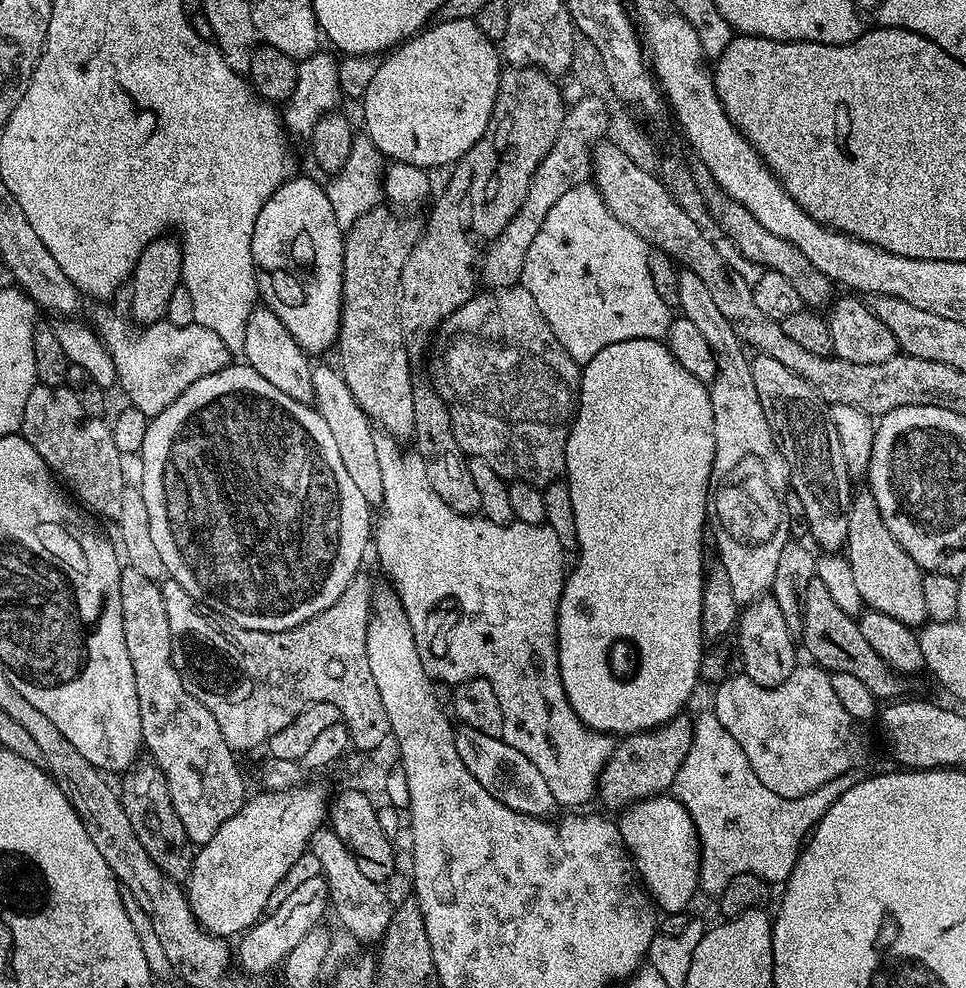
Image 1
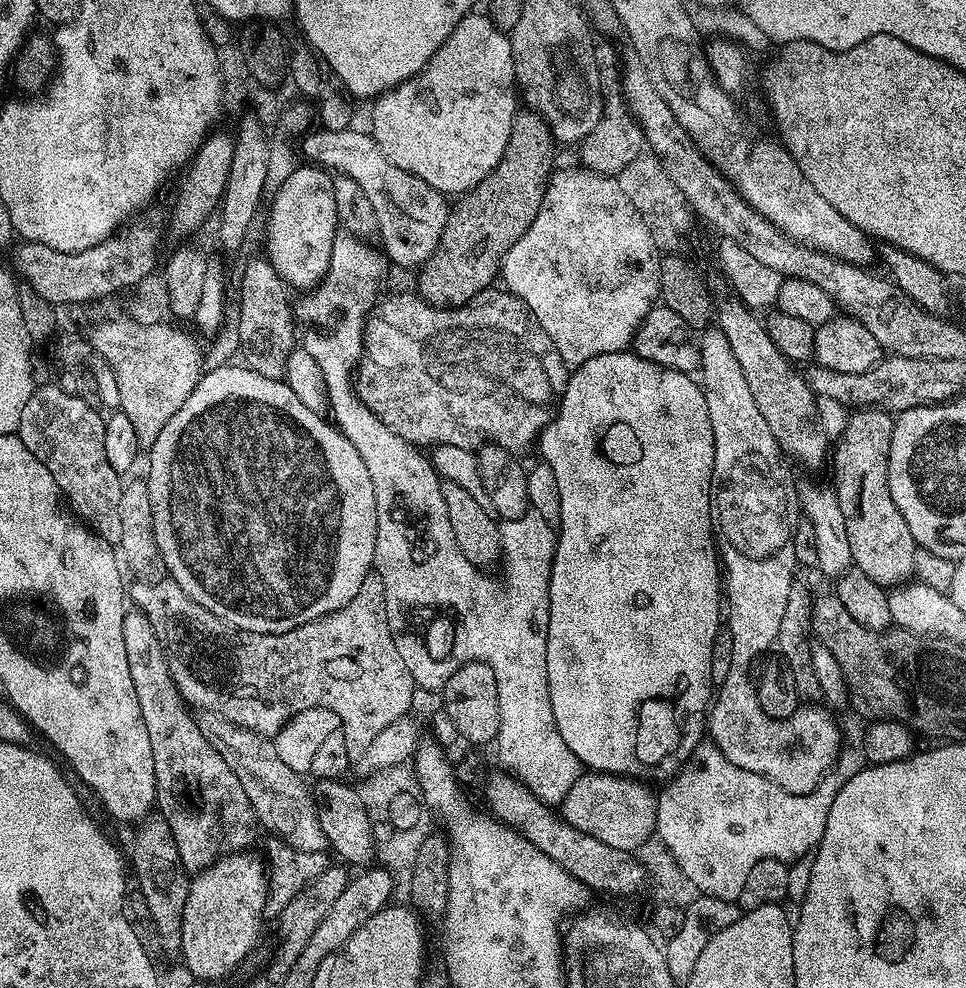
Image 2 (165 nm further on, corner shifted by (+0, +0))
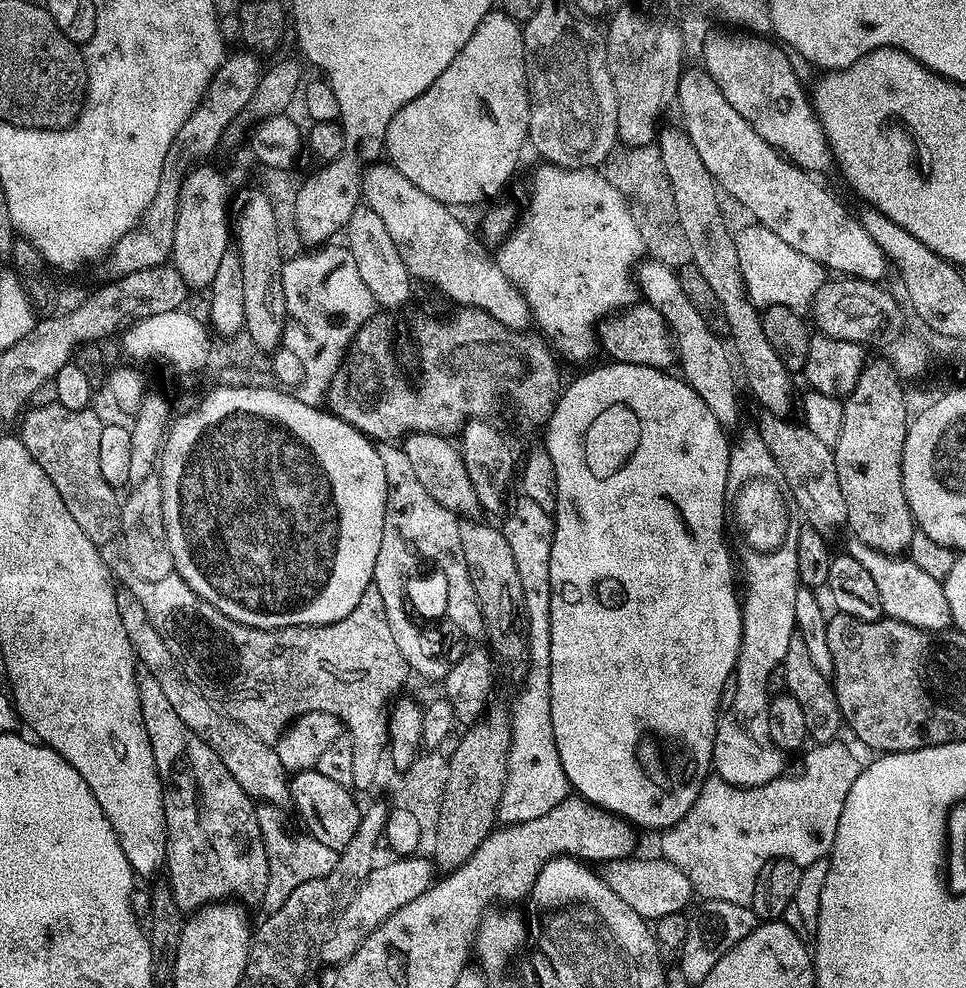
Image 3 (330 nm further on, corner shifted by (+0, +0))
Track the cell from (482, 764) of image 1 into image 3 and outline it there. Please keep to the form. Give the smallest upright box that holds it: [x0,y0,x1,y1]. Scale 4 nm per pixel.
[604,856,694,922]

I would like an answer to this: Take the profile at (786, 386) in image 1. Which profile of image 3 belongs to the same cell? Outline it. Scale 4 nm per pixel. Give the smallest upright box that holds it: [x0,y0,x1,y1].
[654,126,794,414]

